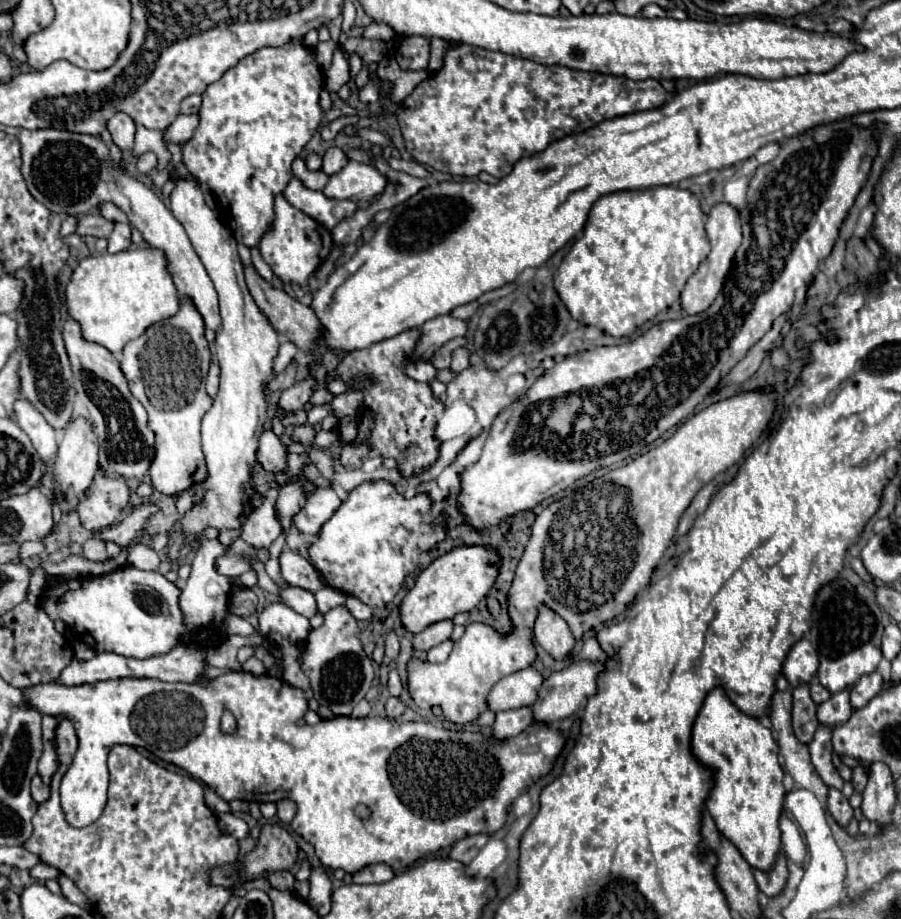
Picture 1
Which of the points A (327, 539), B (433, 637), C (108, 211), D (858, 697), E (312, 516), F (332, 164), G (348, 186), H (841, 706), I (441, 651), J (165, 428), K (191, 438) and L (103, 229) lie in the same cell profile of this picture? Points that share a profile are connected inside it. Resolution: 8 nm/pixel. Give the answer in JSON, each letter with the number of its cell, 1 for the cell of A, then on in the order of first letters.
{"A":1,"B":2,"C":3,"D":4,"E":5,"F":6,"G":7,"H":8,"I":9,"J":10,"K":10,"L":11}

